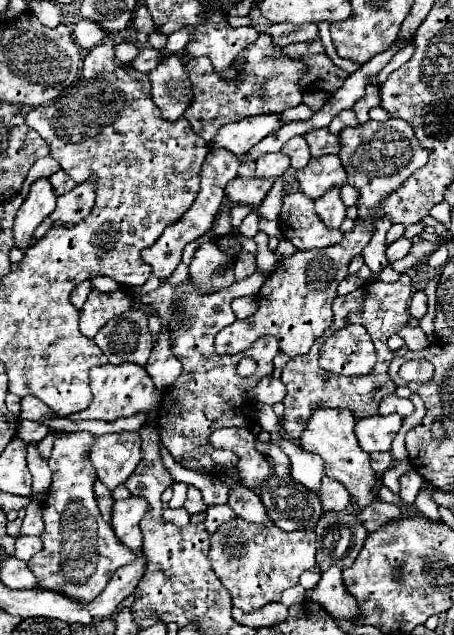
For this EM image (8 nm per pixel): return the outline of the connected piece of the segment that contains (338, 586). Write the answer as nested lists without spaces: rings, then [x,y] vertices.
[[[329,567],[323,571],[319,585],[313,591],[307,591],[307,599],[321,603],[329,615],[335,619],[355,619],[357,617],[357,601],[347,593],[343,579],[341,579],[341,569],[339,567]]]

